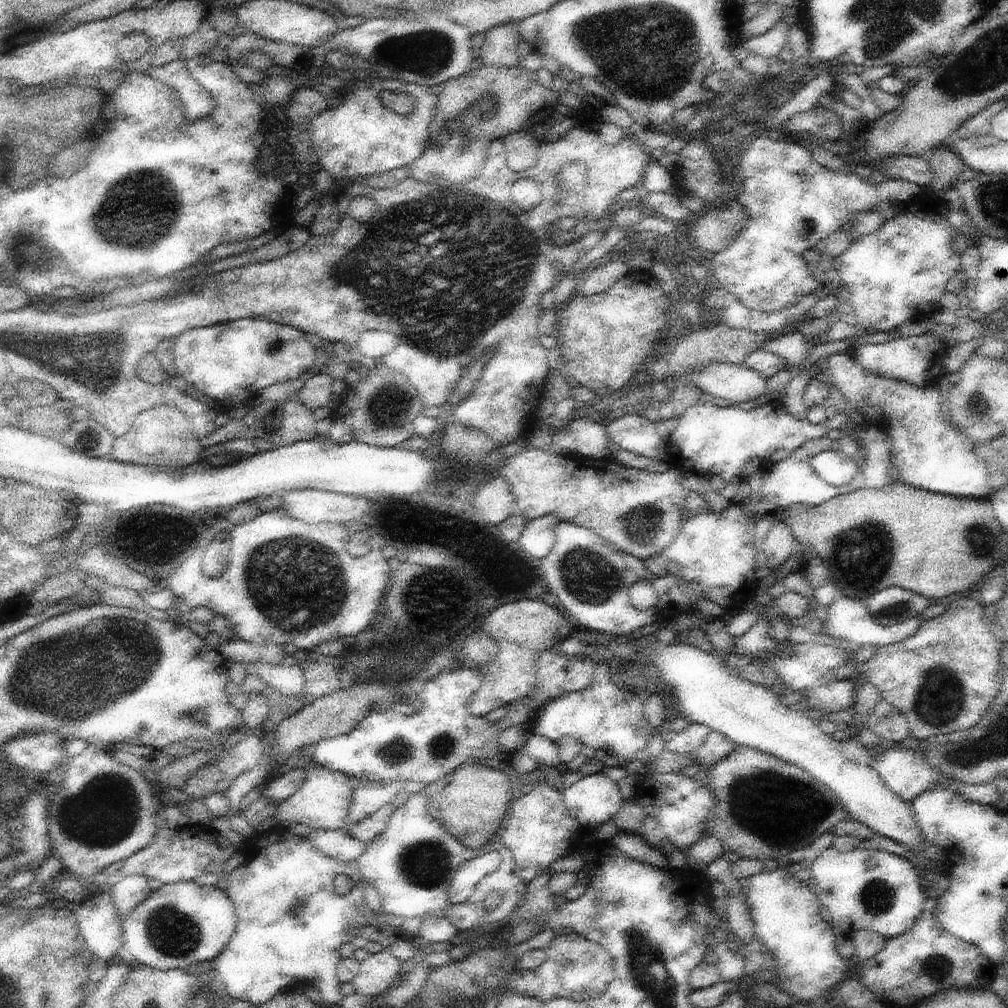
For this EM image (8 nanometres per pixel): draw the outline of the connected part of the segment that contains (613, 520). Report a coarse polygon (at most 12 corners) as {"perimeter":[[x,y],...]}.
{"perimeter":[[528,449],[502,478],[643,561],[684,526],[687,491],[610,458]]}

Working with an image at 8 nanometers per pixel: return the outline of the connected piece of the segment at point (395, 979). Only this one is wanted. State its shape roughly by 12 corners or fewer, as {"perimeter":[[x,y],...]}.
{"perimeter":[[384,947],[359,964],[356,993],[376,998],[407,968]]}

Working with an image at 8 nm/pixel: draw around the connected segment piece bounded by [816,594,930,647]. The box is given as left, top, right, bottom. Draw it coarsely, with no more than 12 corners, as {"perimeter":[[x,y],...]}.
{"perimeter":[[844,594],[818,632],[856,647],[889,645],[928,621],[922,613],[889,627]]}

